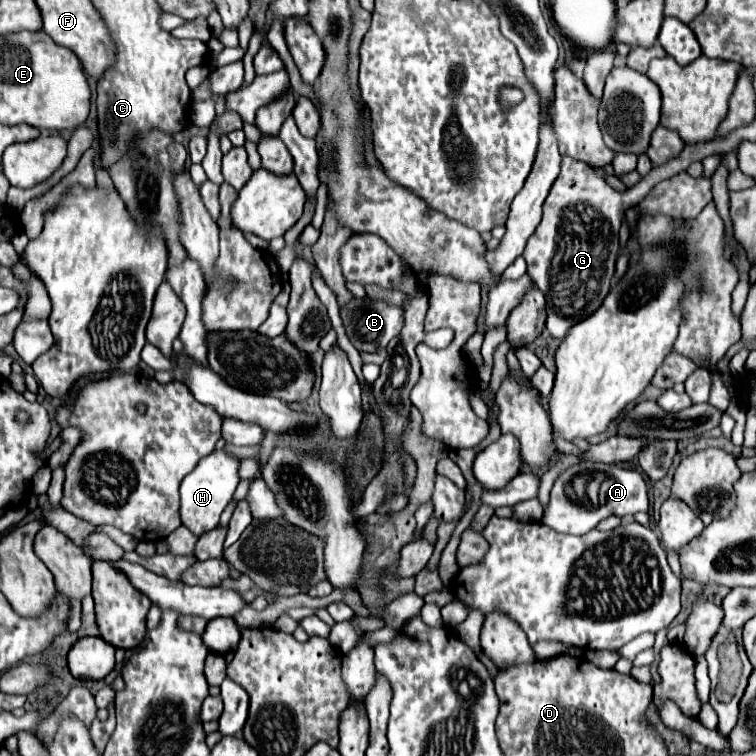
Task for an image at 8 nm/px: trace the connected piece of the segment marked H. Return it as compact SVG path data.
M225 448L213 450L199 462L193 472L189 472L181 482L181 522L187 526L195 536L215 528L219 524L219 516L225 506L231 502L235 488L239 484L239 458Z

